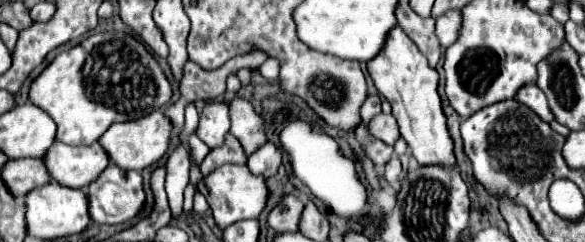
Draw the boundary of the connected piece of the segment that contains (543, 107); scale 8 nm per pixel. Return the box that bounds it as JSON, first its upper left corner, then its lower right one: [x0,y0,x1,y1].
[515,85,553,121]

